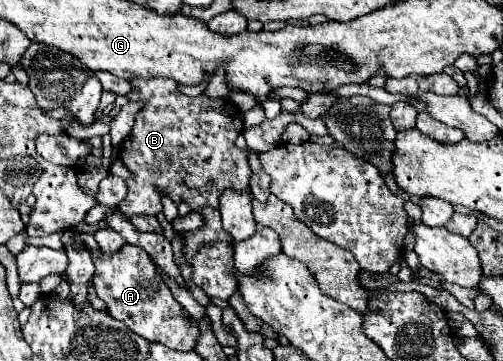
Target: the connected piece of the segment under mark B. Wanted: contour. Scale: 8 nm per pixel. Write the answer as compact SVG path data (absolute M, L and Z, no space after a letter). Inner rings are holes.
M148 79L148 81L132 81L136 91L128 95L130 101L142 99L144 109L136 115L134 129L130 137L124 139L120 145L120 159L122 163L134 173L134 179L128 179L128 193L126 199L118 205L118 209L130 217L130 215L158 215L160 209L160 197L162 193L168 193L174 203L188 201L194 211L198 211L204 205L218 207L218 197L224 189L248 189L250 181L250 165L248 155L254 153L250 149L238 149L236 137L244 131L244 121L240 113L234 113L234 105L230 101L210 101L208 97L186 97L180 95L174 85L166 85L170 79ZM152 81L162 81L154 93L152 93Z

